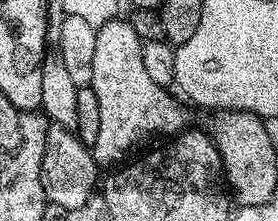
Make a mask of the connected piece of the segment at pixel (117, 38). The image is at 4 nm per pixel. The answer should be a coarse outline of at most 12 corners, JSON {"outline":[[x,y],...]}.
{"outline":[[129,21],[97,29],[92,153],[121,163],[145,138],[177,136],[185,108],[144,68]]}

